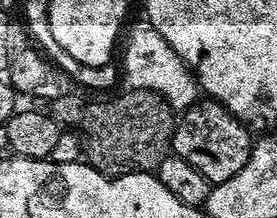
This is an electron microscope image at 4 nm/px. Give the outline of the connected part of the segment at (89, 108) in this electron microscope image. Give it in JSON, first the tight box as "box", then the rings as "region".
{"box":[53,88,176,177],"region":[[[132,88],[126,91],[109,100],[91,102],[79,94],[71,96],[69,94],[66,98],[57,100],[55,104],[57,108],[54,107],[53,110],[60,121],[64,122],[67,119],[66,125],[79,134],[86,162],[101,174],[108,174],[110,177],[129,174],[132,171],[154,171],[170,149],[173,127],[176,125],[175,112],[157,93]]]}

